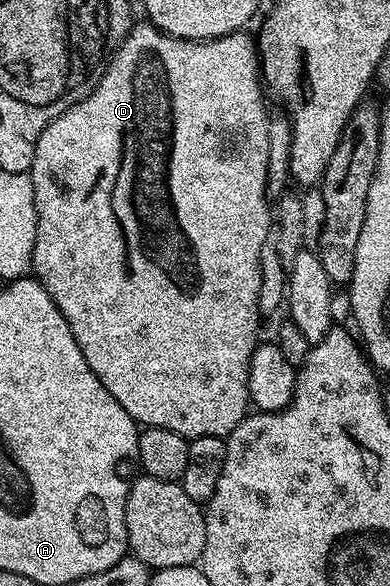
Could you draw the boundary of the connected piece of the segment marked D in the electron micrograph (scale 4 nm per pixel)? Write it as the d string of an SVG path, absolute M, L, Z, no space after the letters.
M149 22L135 23L129 34L124 38L124 42L118 48L113 49L108 63L105 65L100 82L79 104L74 104L67 112L57 116L48 127L40 134L36 142L36 154L32 158L32 166L29 175L32 178L32 190L36 194L36 214L38 215L38 225L36 226L36 240L32 250L33 275L48 290L52 302L64 314L68 326L72 330L72 338L76 338L76 346L80 346L80 354L84 354L84 362L92 366L92 374L104 382L104 390L128 410L128 414L134 419L135 424L148 428L163 428L172 430L176 434L186 437L187 441L195 440L201 436L221 436L223 438L230 435L238 423L248 415L251 407L250 391L248 390L248 370L250 369L250 359L255 348L260 343L258 337L258 299L260 298L260 282L262 281L262 249L267 247L268 237L272 232L272 204L266 199L266 179L268 178L268 126L270 125L271 113L266 112L266 100L262 97L264 84L260 79L260 57L256 47L256 40L253 35L249 36L249 31L243 30L233 32L227 36L217 36L214 40L181 40L175 36L169 36L167 32L161 32Z

